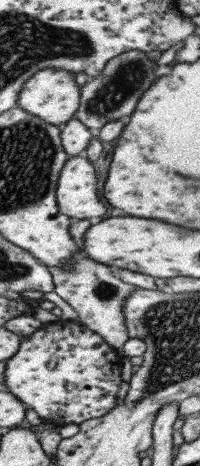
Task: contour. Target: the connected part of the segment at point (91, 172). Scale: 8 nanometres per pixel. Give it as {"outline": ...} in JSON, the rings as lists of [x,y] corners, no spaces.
{"outline":[[[86,154],[70,157],[65,164],[59,179],[57,201],[62,214],[73,219],[95,219],[108,212],[108,206],[100,200],[96,166]]]}

